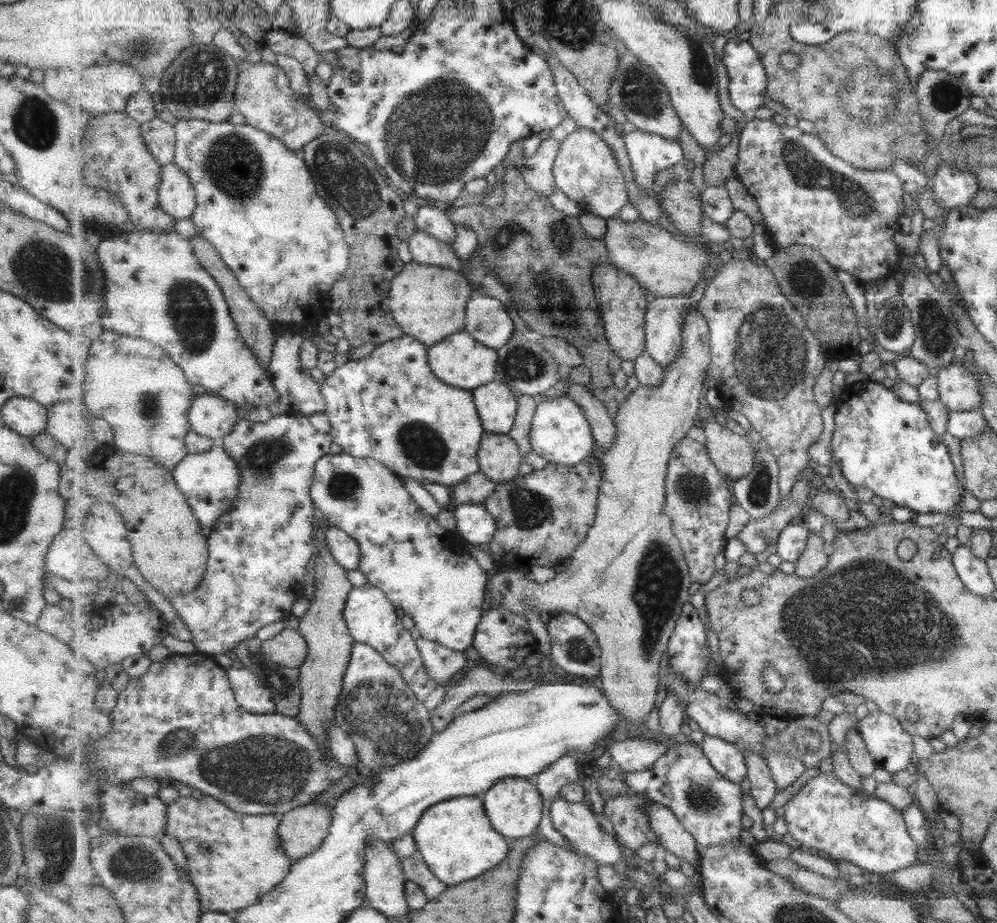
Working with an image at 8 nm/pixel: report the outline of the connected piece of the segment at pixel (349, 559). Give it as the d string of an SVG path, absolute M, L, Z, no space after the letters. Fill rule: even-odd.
M330 525L329 530L326 530L325 544L335 560L347 570L357 570L360 567L362 552L359 544L347 531Z

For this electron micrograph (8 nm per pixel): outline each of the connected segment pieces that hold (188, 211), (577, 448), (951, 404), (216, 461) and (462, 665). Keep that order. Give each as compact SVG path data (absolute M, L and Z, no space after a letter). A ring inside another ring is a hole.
M177 163L162 167L158 199L163 210L177 220L192 218L196 209L196 190L187 173Z
M566 396L539 402L530 435L532 450L549 462L575 466L596 452L589 419L583 414L582 407Z
M953 362L934 371L937 398L949 411L976 411L981 405L980 384L963 363Z
M216 442L205 452L191 453L183 458L173 470L178 487L194 510L202 526L212 528L228 510L232 510L242 485L242 474L238 462Z
M419 637L416 642L426 663L427 672L443 686L450 686L449 680L455 674L459 676L459 672L465 670L469 664L463 652L443 646L440 642L425 637Z

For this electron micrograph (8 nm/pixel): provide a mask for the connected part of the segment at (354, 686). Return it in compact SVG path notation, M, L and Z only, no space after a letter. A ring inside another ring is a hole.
M355 641L350 664L346 670L344 678L344 687L341 694L341 700L349 698L351 692L349 690L359 690L361 686L365 686L371 680L385 680L385 682L395 682L395 686L401 688L401 670L393 666L382 655L381 651L367 643Z

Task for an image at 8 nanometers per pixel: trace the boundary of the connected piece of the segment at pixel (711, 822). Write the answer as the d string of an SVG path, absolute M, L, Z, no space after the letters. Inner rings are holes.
M695 743L675 744L669 748L662 758L659 758L659 761L655 762L651 769L635 773L621 772L621 778L623 778L625 786L629 786L639 794L647 795L651 801L671 808L671 811L677 815L681 824L695 837L699 851L707 846L721 846L728 842L740 844L741 830L743 830L741 820L743 820L744 813L744 790L739 784L723 778L715 770L699 744L697 746L695 746Z

